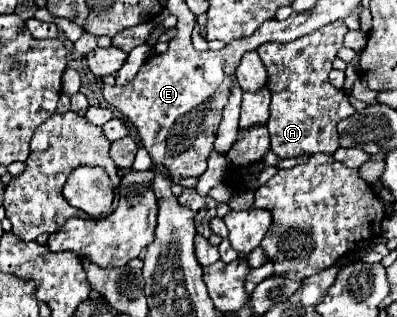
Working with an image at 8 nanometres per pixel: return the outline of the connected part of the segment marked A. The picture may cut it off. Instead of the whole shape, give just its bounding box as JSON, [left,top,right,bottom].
[258,20,356,158]

